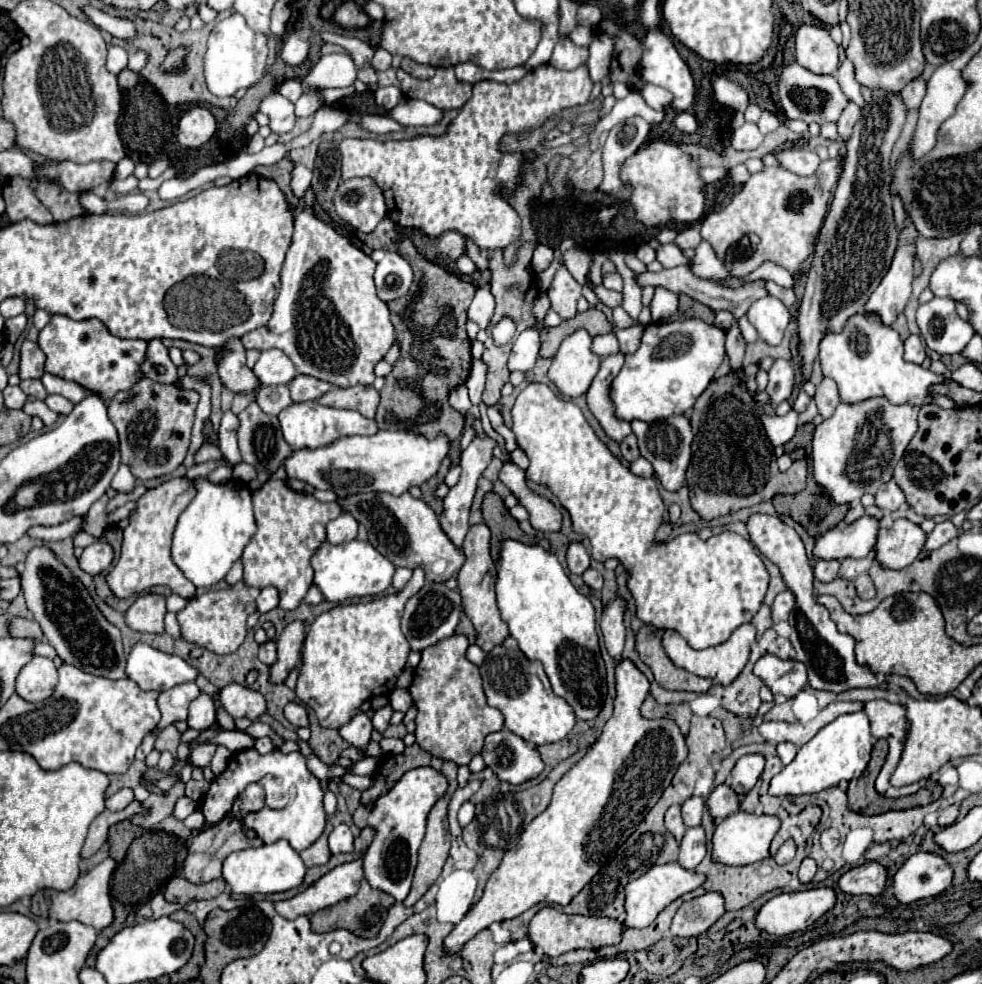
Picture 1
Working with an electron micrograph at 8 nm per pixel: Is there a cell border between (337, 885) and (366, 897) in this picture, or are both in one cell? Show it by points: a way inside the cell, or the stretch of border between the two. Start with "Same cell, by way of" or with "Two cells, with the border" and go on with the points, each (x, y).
Two cells, with the border (310, 917), (310, 915), (319, 910), (334, 906), (337, 902), (357, 894), (360, 883), (364, 879)

